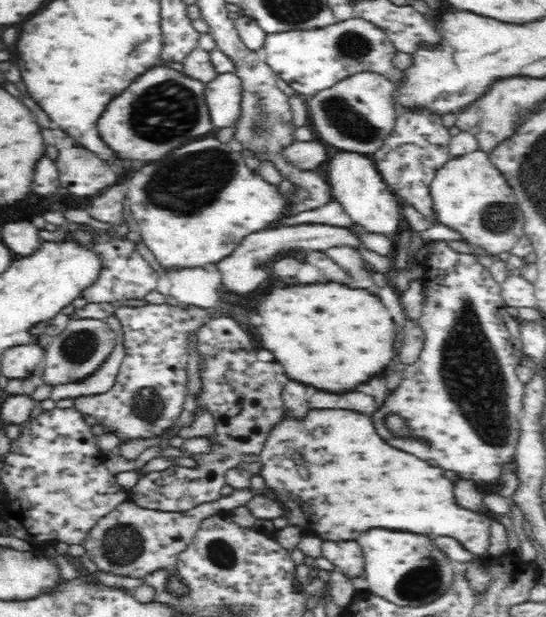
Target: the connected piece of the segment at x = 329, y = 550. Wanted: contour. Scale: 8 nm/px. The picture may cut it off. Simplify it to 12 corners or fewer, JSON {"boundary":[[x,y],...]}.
{"boundary":[[357,539],[322,540],[321,551],[349,578],[362,575]]}

